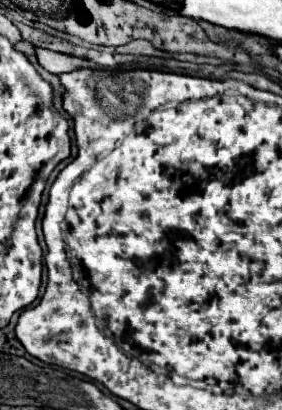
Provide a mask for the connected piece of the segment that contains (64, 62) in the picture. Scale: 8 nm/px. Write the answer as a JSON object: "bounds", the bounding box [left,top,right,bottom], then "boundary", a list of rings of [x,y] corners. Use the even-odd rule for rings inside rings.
{"bounds":[37,48,93,76],"boundary":[[[37,48],[37,58],[45,70],[49,70],[51,74],[57,74],[57,76],[63,72],[69,72],[69,70],[93,68],[91,60],[83,60],[77,56],[67,56],[67,54],[59,54],[53,50],[43,50],[43,48]]]}

